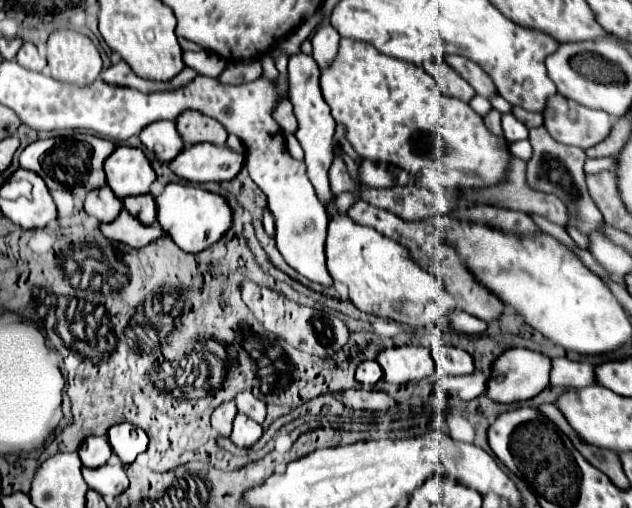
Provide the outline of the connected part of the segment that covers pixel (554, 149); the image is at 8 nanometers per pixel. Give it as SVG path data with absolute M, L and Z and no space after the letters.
M533 128L529 130L529 142L533 146L533 156L527 162L527 184L535 190L545 190L551 194L557 194L561 200L565 200L567 212L569 212L569 228L581 228L583 222L603 222L603 216L597 208L597 204L591 200L585 176L583 176L583 164L585 164L585 150L577 146L565 146L549 136L545 128Z

